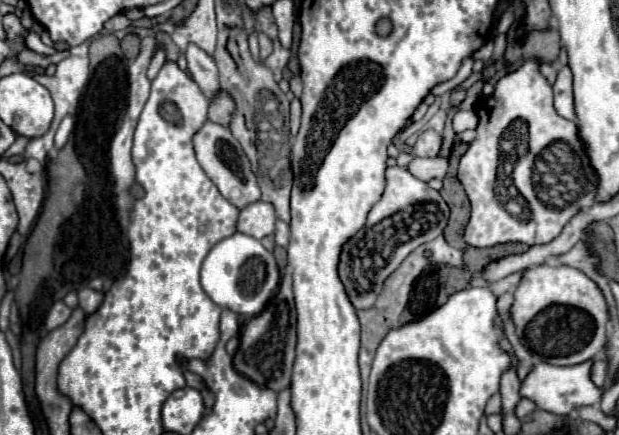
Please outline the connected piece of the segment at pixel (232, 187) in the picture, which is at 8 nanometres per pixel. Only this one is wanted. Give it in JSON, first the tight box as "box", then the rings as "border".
{"box":[192,121,260,209],"border":[[[206,121],[196,135],[192,137],[194,141],[194,151],[196,151],[196,159],[202,165],[202,169],[206,171],[206,175],[214,181],[214,185],[218,187],[218,191],[230,201],[234,203],[238,209],[254,203],[260,199],[260,189],[256,183],[256,177],[250,171],[250,163],[246,159],[246,155],[242,153],[240,143],[236,143],[236,139],[232,137],[230,129],[220,127],[212,121]]]}

